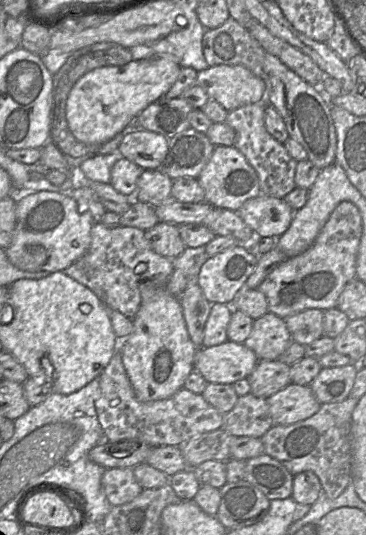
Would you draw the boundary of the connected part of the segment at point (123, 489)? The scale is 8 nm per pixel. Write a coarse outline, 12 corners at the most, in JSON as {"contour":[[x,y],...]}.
{"contour":[[133,468],[106,469],[101,486],[112,506],[143,491]]}

